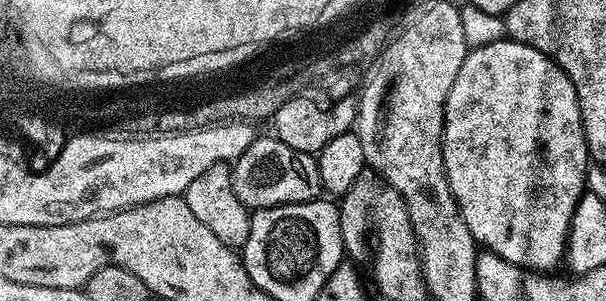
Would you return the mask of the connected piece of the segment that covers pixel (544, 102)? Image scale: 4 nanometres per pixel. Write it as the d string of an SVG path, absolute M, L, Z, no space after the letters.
M506 37L498 39L484 47L468 50L461 69L457 69L457 78L453 80L453 89L449 89L449 97L443 114L443 160L445 173L449 181L449 189L459 206L459 216L469 225L469 233L473 233L476 244L486 250L497 253L505 261L518 267L526 267L540 273L551 273L555 266L565 259L567 234L571 232L571 218L579 204L579 198L585 194L587 185L587 169L589 156L587 142L583 132L583 118L577 101L577 93L573 81L545 53L533 49L524 43L516 43Z

